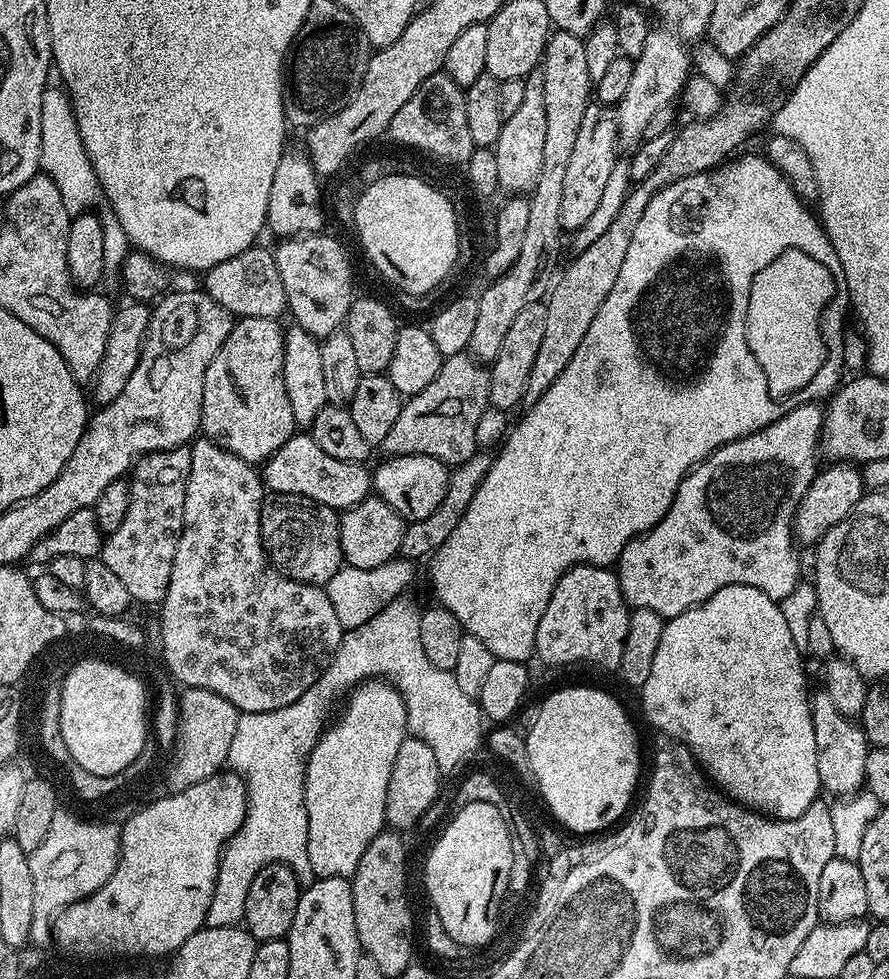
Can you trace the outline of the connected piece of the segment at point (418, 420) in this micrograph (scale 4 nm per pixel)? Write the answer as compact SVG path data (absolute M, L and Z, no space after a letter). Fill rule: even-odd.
M460 352L456 356L447 357L444 365L438 370L438 374L434 374L434 382L430 382L426 390L407 397L401 403L398 419L394 421L394 427L386 433L384 441L379 444L379 451L384 451L385 457L422 454L430 458L438 458L449 466L460 465L478 452L474 442L474 433L477 430L482 410L490 407L489 398L488 368L481 361L475 360L468 352Z

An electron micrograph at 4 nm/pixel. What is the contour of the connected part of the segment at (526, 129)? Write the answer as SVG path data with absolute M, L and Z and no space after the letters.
M537 70L524 77L526 91L522 106L515 114L504 117L502 134L494 146L498 158L498 182L508 194L528 194L538 182L542 170L542 145L546 142L546 90L543 71Z

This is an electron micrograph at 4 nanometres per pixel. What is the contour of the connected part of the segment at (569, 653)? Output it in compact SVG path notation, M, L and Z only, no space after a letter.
M574 566L554 586L546 614L538 622L535 655L548 664L605 664L612 670L619 669L629 615L620 580L611 567Z

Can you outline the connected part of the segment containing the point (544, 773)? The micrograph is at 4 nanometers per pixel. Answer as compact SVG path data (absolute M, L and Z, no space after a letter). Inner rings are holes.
M560 688L544 700L528 729L528 767L538 780L547 811L572 832L600 834L623 814L640 776L640 744L628 712L600 688Z

